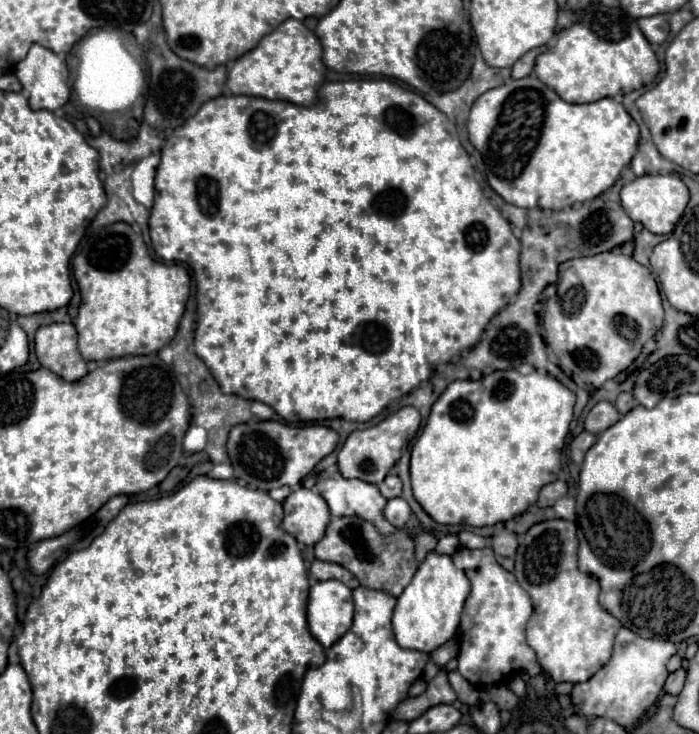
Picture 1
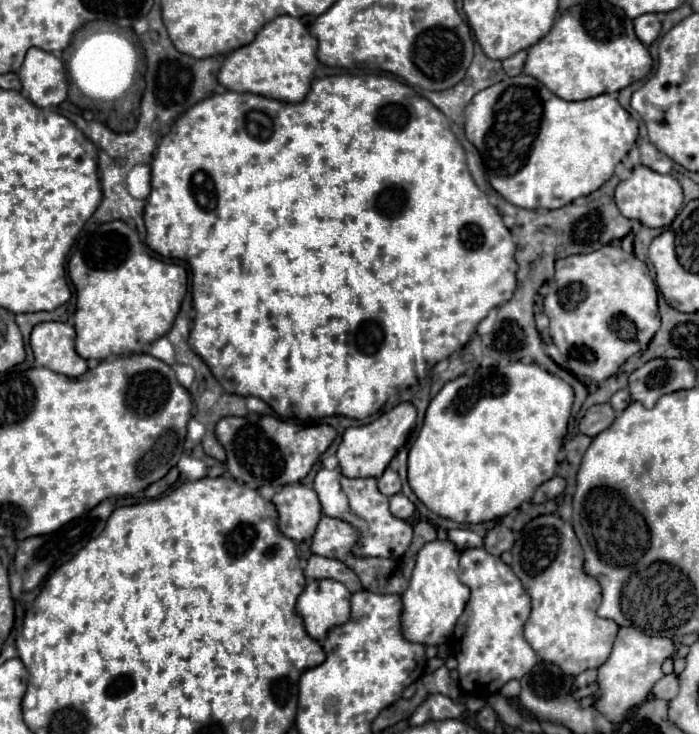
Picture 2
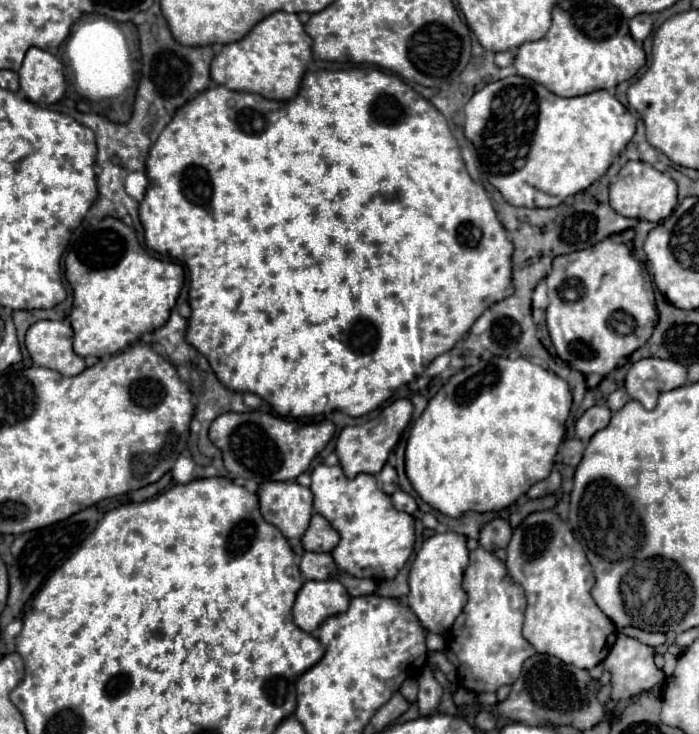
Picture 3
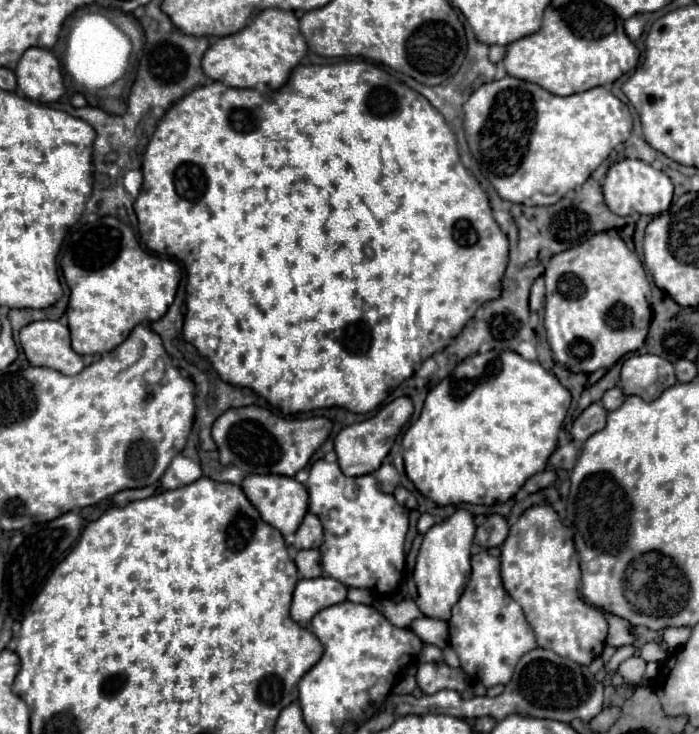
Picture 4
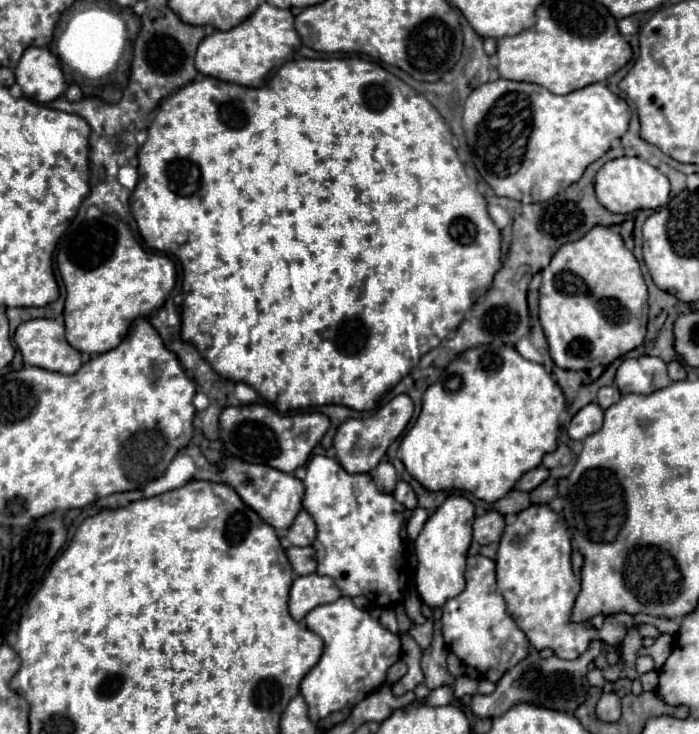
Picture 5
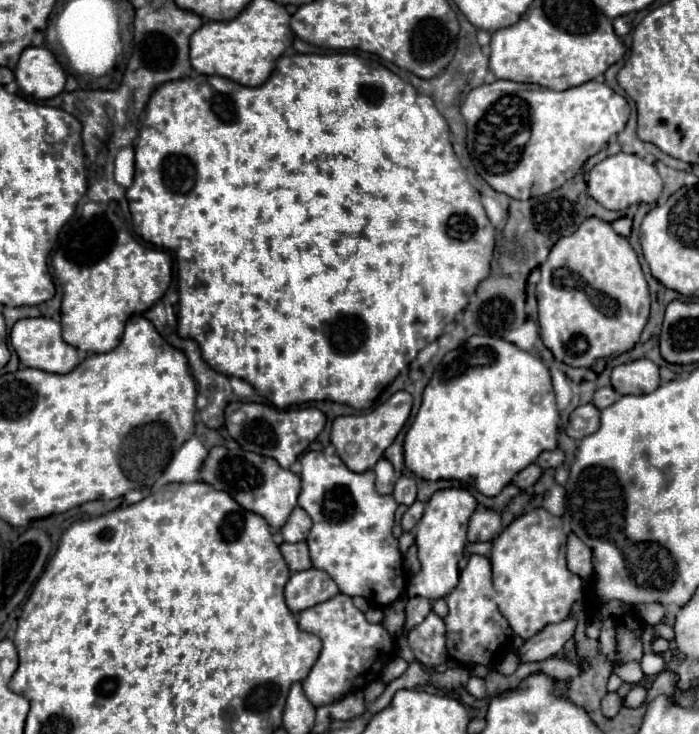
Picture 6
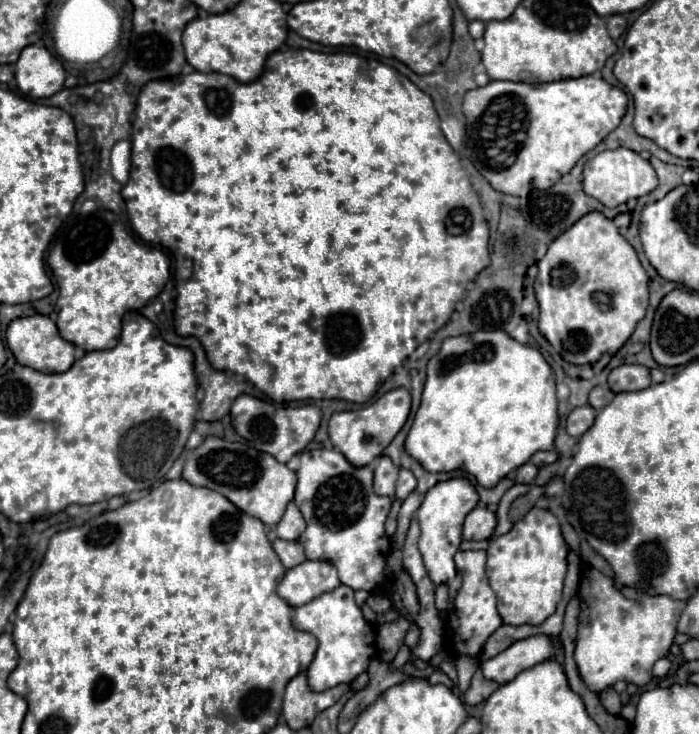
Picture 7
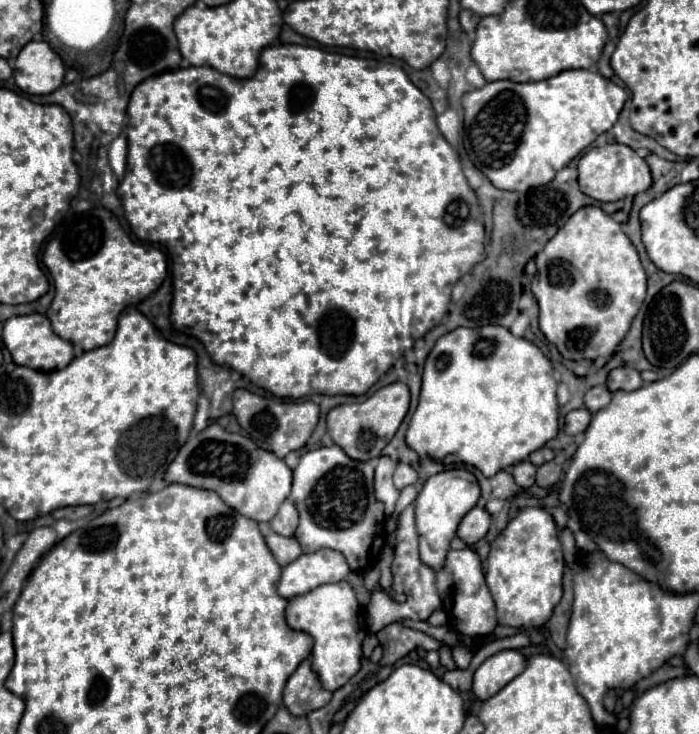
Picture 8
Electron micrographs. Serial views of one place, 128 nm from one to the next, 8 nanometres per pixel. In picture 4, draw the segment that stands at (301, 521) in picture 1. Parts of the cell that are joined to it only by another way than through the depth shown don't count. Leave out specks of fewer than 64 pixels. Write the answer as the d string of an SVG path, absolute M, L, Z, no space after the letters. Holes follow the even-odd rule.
M246 476L242 482L242 488L244 488L248 500L252 500L256 510L260 512L262 520L266 524L272 524L274 528L278 528L284 536L294 534L296 528L300 526L300 520L304 520L304 516L308 512L308 490L304 484L300 484L294 478L288 478L288 476Z

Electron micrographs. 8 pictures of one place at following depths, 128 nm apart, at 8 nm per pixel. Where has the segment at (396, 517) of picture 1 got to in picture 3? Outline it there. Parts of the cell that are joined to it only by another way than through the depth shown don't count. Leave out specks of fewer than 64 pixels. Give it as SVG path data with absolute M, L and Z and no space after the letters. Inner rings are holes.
M396 490L396 492L392 494L392 504L394 504L396 510L406 512L406 514L414 514L416 508L418 508L418 506L416 506L416 500L414 500L410 494L402 492L402 490Z

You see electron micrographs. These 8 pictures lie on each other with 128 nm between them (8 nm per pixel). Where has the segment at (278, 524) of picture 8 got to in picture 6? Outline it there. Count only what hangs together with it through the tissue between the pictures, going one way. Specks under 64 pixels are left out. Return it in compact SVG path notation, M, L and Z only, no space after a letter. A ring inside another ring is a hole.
M298 506L298 508L292 510L288 522L284 524L284 528L282 528L282 536L286 534L284 540L290 542L290 544L294 544L294 542L304 542L304 540L308 538L308 534L310 534L310 528L312 528L312 520L310 520L310 516Z

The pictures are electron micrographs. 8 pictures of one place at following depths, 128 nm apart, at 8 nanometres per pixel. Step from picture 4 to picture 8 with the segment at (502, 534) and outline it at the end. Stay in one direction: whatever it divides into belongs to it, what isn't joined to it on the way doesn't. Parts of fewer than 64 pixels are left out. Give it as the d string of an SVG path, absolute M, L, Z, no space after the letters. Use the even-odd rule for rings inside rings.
M474 506L460 522L458 538L462 538L468 546L472 546L488 534L490 526L492 526L492 516L482 506Z

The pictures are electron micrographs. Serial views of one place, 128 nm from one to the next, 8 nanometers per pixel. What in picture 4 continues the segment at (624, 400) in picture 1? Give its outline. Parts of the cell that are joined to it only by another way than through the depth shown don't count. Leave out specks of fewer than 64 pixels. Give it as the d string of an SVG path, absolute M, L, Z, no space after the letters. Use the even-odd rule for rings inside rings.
M612 388L612 390L608 390L608 392L604 394L602 404L604 404L604 408L606 408L606 410L616 410L616 408L620 408L620 406L622 406L622 402L624 402L624 400L626 400L624 392L622 392L620 388Z

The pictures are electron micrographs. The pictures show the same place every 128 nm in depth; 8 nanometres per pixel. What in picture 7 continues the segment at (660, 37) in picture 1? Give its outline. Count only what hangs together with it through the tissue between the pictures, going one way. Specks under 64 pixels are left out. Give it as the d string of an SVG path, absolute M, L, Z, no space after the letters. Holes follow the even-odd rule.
M616 14L616 16L610 16L610 18L608 18L608 32L610 32L610 36L612 36L614 40L618 40L618 38L626 32L626 28L628 28L628 22L626 22L624 16Z

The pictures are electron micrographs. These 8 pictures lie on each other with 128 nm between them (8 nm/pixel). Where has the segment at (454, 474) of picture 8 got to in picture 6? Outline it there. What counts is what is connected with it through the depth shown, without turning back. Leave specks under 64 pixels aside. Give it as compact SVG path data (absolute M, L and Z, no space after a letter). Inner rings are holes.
M448 488L438 490L430 502L426 504L424 516L416 526L416 546L418 546L418 560L422 564L420 572L414 574L408 582L408 596L422 596L428 600L440 600L446 598L458 584L458 562L464 554L464 548L468 544L466 532L468 532L468 520L472 512L476 510L474 496L464 488Z

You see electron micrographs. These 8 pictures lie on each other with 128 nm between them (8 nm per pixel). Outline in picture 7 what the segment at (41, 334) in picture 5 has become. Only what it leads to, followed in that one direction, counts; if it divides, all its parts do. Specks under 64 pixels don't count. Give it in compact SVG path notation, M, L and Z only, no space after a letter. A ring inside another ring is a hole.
M34 314L34 316L26 316L26 318L16 318L10 322L8 330L6 330L6 342L8 348L12 350L12 354L16 356L18 364L40 370L40 372L66 372L72 364L74 364L74 344L68 344L60 334L56 324L42 314Z

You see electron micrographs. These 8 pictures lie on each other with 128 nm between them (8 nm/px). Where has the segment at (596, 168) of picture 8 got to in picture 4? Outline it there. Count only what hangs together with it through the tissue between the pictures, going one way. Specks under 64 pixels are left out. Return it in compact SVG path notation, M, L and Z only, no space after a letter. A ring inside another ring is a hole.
M630 158L610 166L602 190L604 190L604 200L606 200L608 208L618 216L664 214L670 208L672 196L674 196L672 180L668 180L668 176L662 170L654 170L650 164L646 164L642 160L630 160Z

